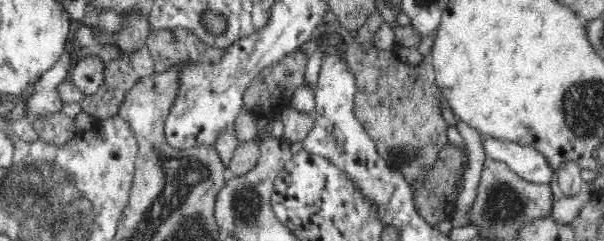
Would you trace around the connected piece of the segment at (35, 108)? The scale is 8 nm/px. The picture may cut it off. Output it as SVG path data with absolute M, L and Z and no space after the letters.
M68 49L60 60L34 83L34 95L27 104L28 118L38 118L48 112L58 112L62 108L62 100L56 93L56 86L70 77L70 69L74 65L72 53Z

